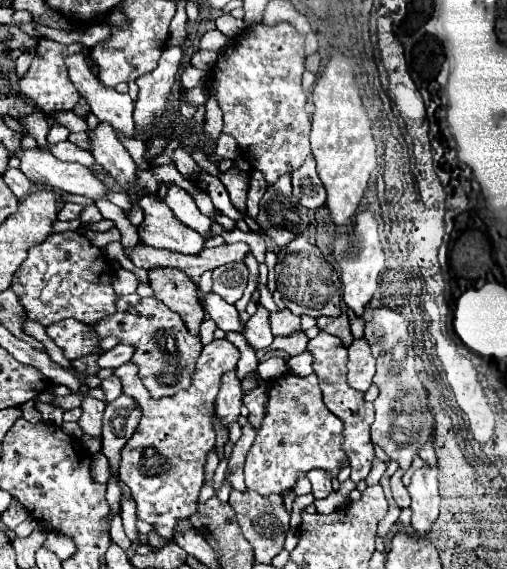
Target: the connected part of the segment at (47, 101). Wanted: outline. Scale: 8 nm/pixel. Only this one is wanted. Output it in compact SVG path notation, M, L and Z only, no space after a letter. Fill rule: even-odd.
M46 36L38 38L36 56L30 64L30 70L20 80L20 92L26 94L28 98L32 98L46 112L50 112L50 110L72 110L82 96L76 90L76 86L70 82L68 68L66 68L66 56L82 54L82 50L84 50L84 44L80 44L80 42L74 42L74 44L66 46L66 44L60 44L56 40L46 38Z

